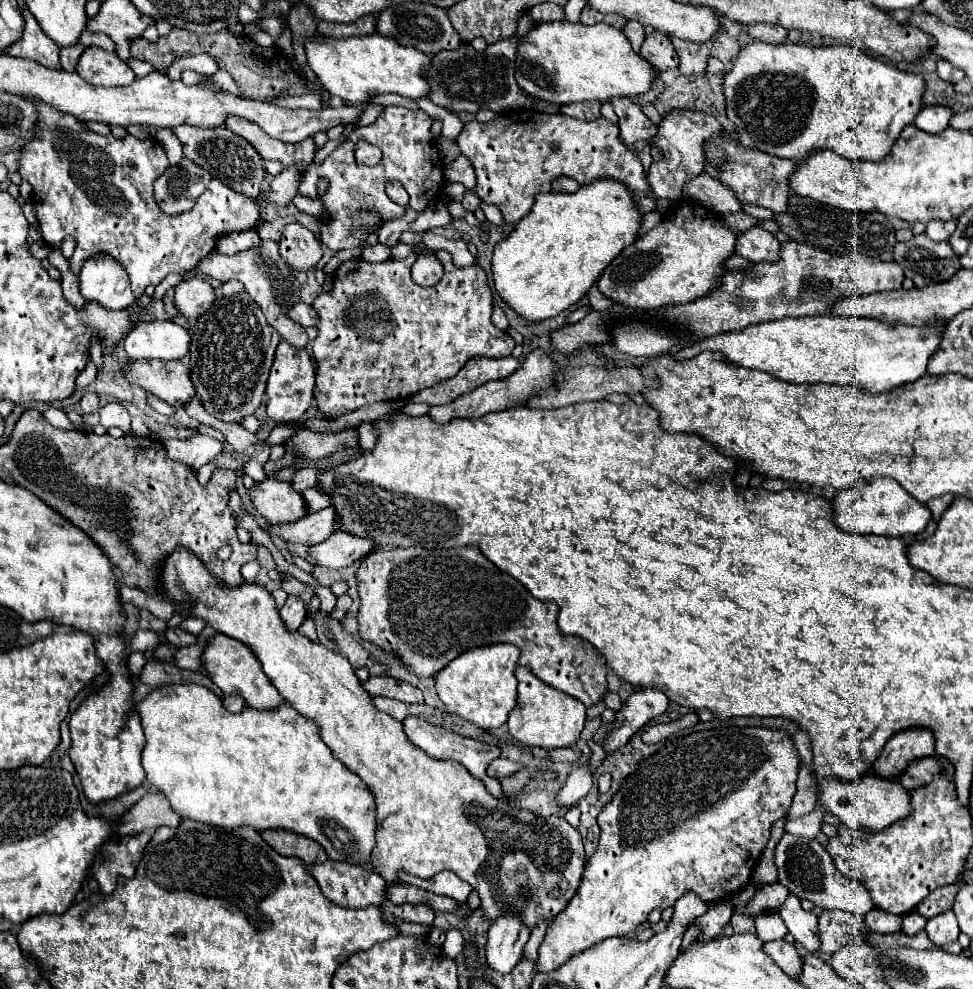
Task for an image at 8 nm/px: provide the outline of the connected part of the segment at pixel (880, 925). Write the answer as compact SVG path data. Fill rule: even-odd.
M871 909L865 917L863 917L867 929L877 931L877 933L895 933L901 931L901 917L881 911L881 909Z

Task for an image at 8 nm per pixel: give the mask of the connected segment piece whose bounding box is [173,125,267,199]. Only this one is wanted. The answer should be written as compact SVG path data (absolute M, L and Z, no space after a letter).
M179 125L173 131L183 143L183 153L191 157L191 161L201 165L213 177L221 177L221 181L229 189L235 189L237 193L243 193L245 197L251 197L251 199L259 195L259 185L267 177L267 171L263 167L263 157L255 153L255 147L249 141L243 141L243 137L231 133L227 127L203 129L193 125Z

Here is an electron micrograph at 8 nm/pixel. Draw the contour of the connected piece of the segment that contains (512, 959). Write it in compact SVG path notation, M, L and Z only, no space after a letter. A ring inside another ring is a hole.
M503 913L503 917L497 917L491 923L485 947L489 967L499 973L509 973L523 955L527 941L529 929L519 921L519 913Z

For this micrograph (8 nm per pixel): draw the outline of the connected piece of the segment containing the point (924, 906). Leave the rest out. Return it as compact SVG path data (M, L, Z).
M951 885L951 887L943 887L939 889L937 893L931 893L931 897L923 899L919 905L917 905L917 911L919 915L923 915L925 919L933 919L945 911L951 909L953 905L953 899L955 899L955 893L957 893L957 885Z

